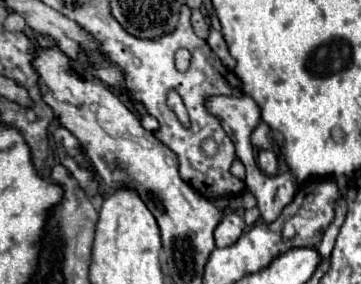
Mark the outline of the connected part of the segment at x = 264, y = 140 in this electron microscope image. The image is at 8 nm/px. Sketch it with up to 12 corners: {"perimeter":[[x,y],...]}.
{"perimeter":[[260,122],[252,132],[252,144],[260,150],[272,150],[270,126]]}

